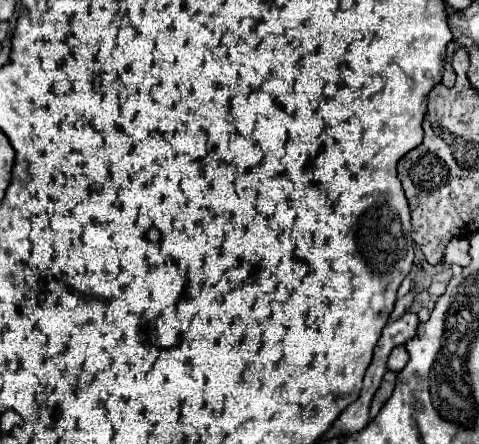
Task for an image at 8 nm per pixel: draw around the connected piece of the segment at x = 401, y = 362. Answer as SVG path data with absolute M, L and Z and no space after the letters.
M396 346L392 352L390 352L390 358L388 358L388 370L392 372L398 372L406 366L408 362L408 352L404 346Z

